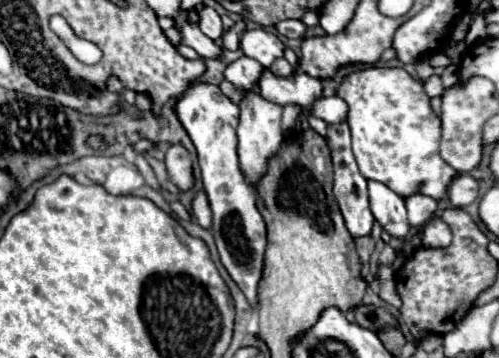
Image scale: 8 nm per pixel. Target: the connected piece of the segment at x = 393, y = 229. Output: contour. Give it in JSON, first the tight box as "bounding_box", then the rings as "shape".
{"bounding_box":[368,182,410,238],"shape":[[[368,182],[370,190],[370,210],[376,218],[376,222],[394,238],[408,238],[410,226],[406,218],[406,206],[404,200],[392,192],[388,186],[380,182]]]}

